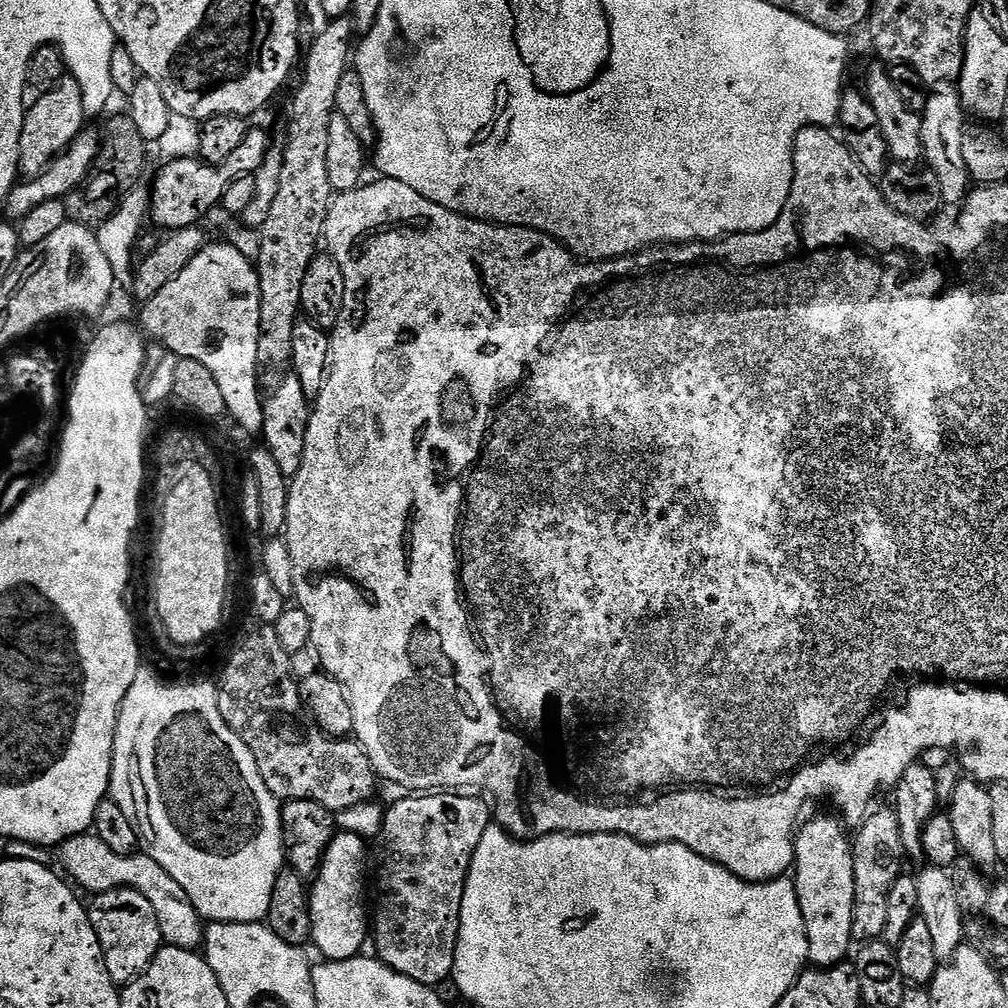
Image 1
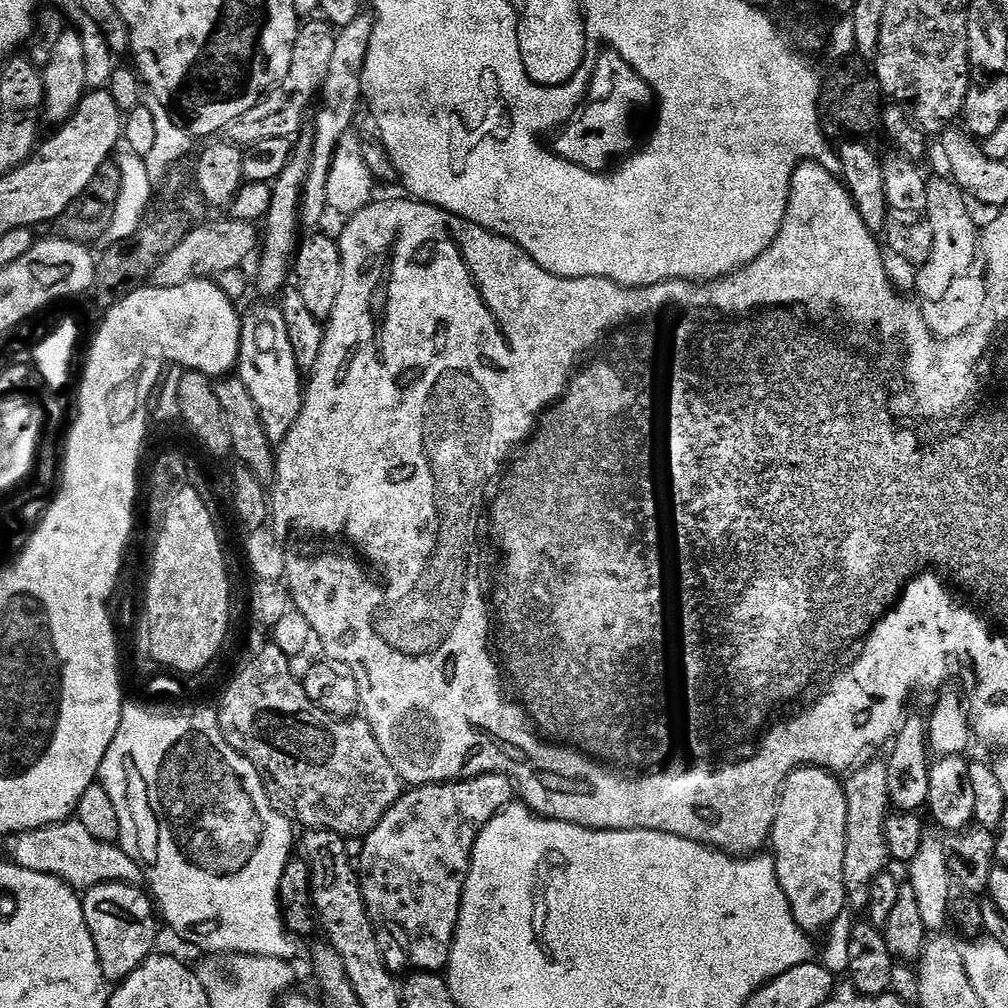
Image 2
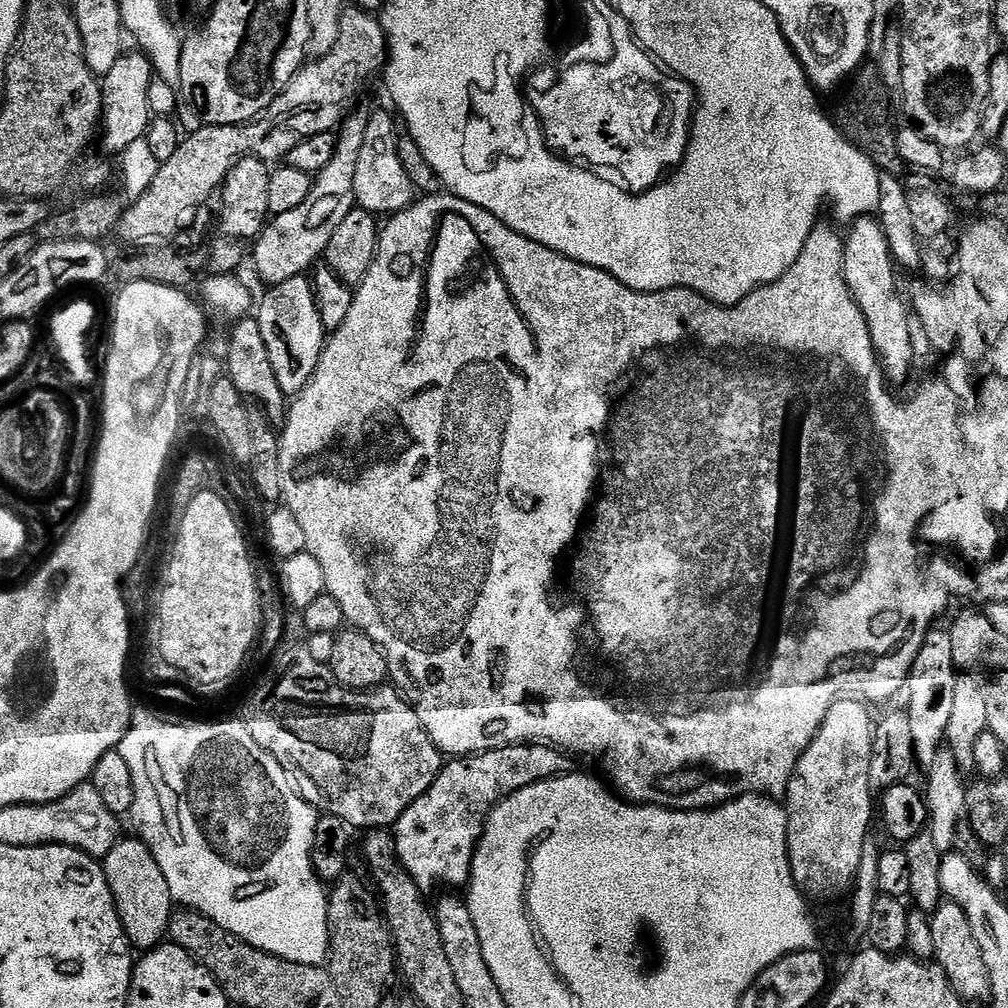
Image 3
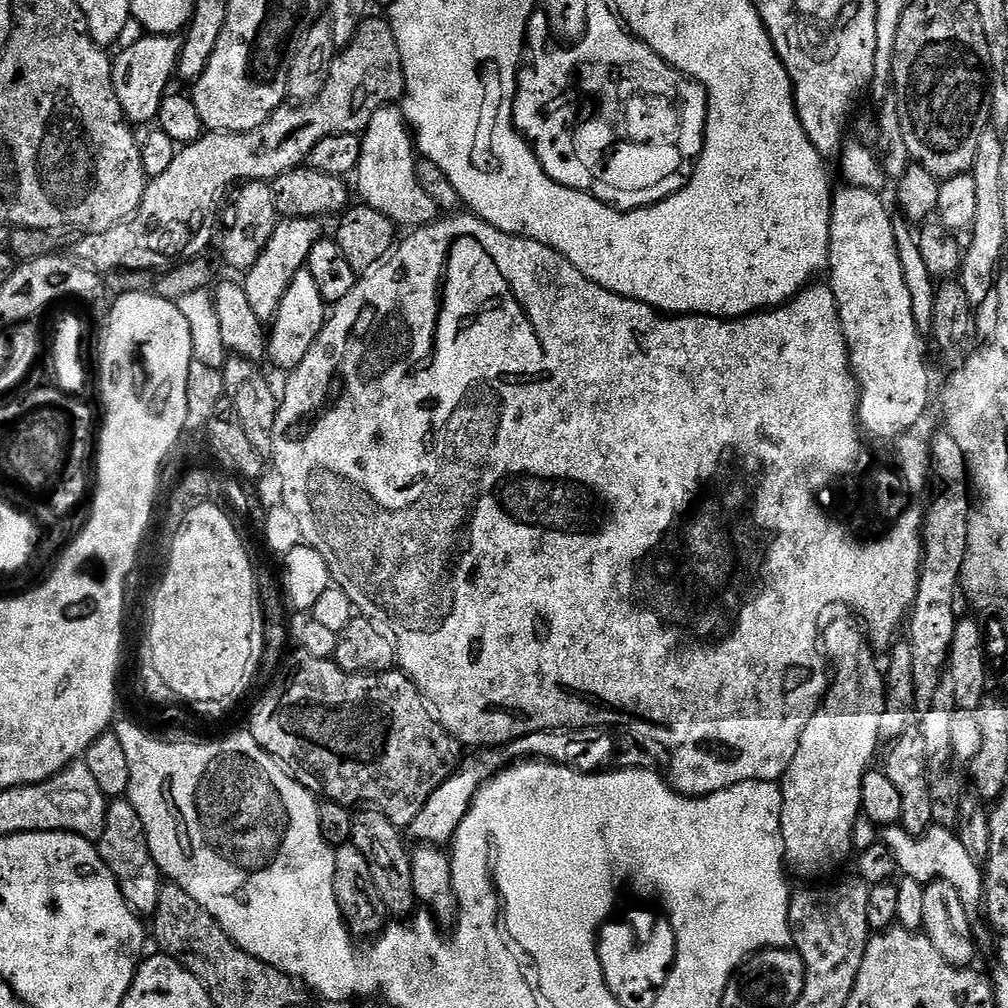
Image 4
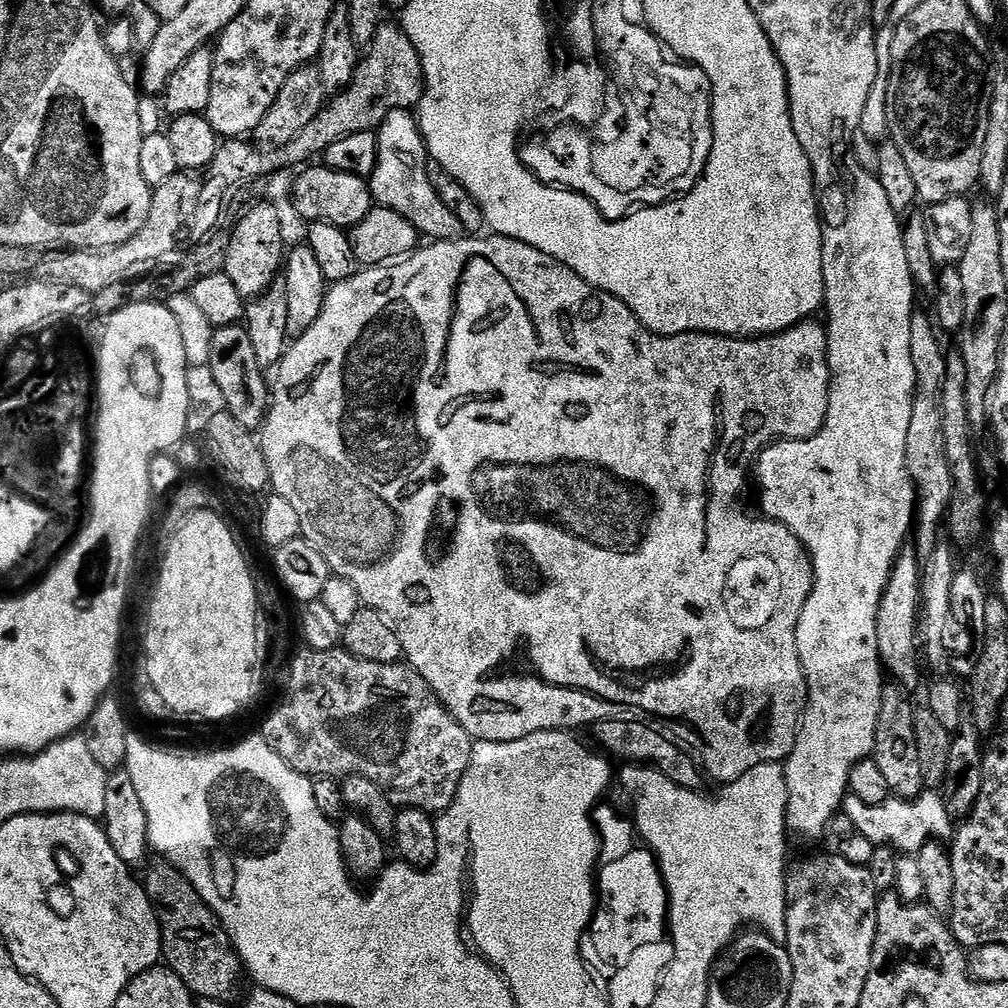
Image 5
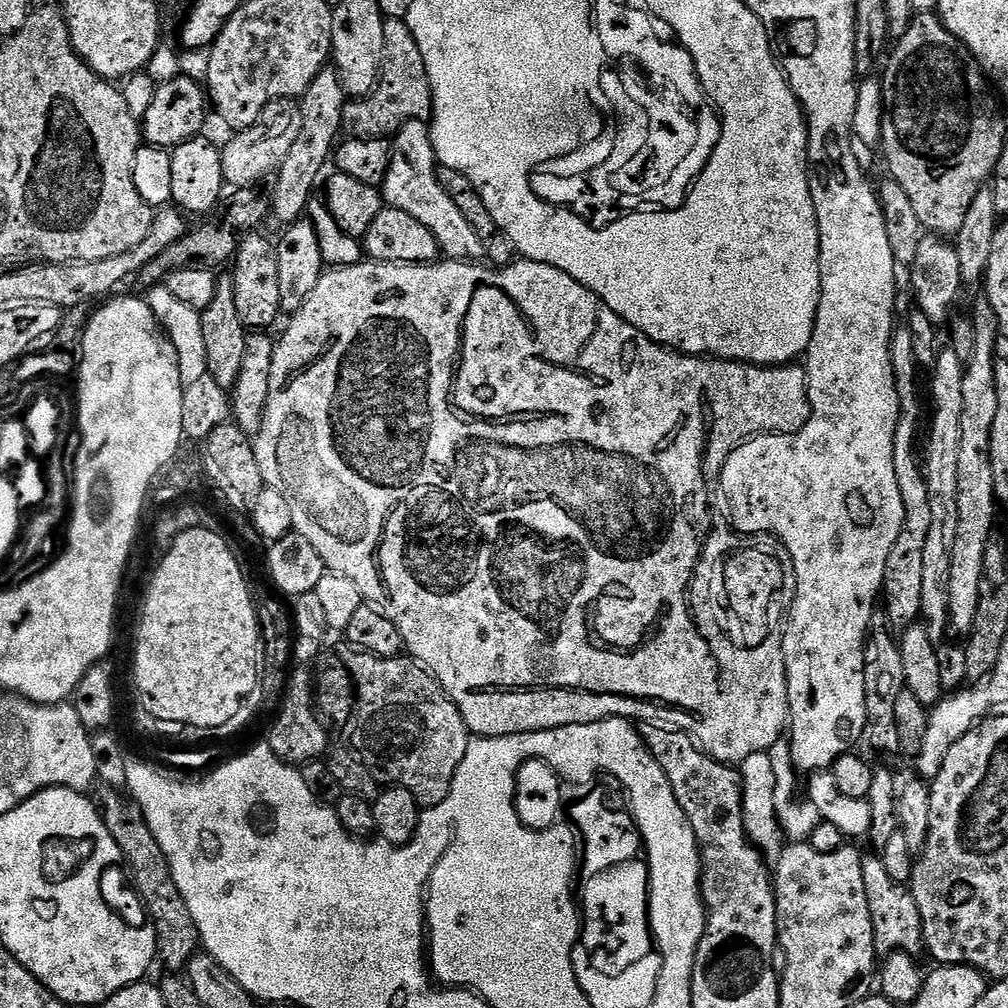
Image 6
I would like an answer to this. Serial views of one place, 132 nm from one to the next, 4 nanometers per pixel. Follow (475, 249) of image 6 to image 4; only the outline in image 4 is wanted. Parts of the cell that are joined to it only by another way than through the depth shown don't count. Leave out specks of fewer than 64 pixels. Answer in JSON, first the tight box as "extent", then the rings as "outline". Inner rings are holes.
{"extent":[354,104,437,230],"outline":[[[396,104],[377,107],[374,118],[370,118],[370,126],[362,133],[360,144],[361,156],[354,179],[363,203],[378,210],[378,214],[386,214],[386,218],[404,230],[423,228],[437,219],[436,200],[420,185],[420,176],[416,173],[418,152],[403,107]]]}

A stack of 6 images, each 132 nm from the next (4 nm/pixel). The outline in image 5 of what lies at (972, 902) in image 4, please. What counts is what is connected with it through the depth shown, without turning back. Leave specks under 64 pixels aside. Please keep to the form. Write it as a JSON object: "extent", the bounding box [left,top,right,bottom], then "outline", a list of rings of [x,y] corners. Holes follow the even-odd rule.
{"extent":[842,790,954,854],"outline":[[[925,790],[913,800],[890,798],[878,806],[866,806],[866,802],[849,794],[844,798],[842,812],[853,822],[855,835],[870,838],[872,844],[891,848],[900,854],[919,853],[924,844],[947,841],[954,832],[954,819],[947,812],[943,795],[936,790]]]}

